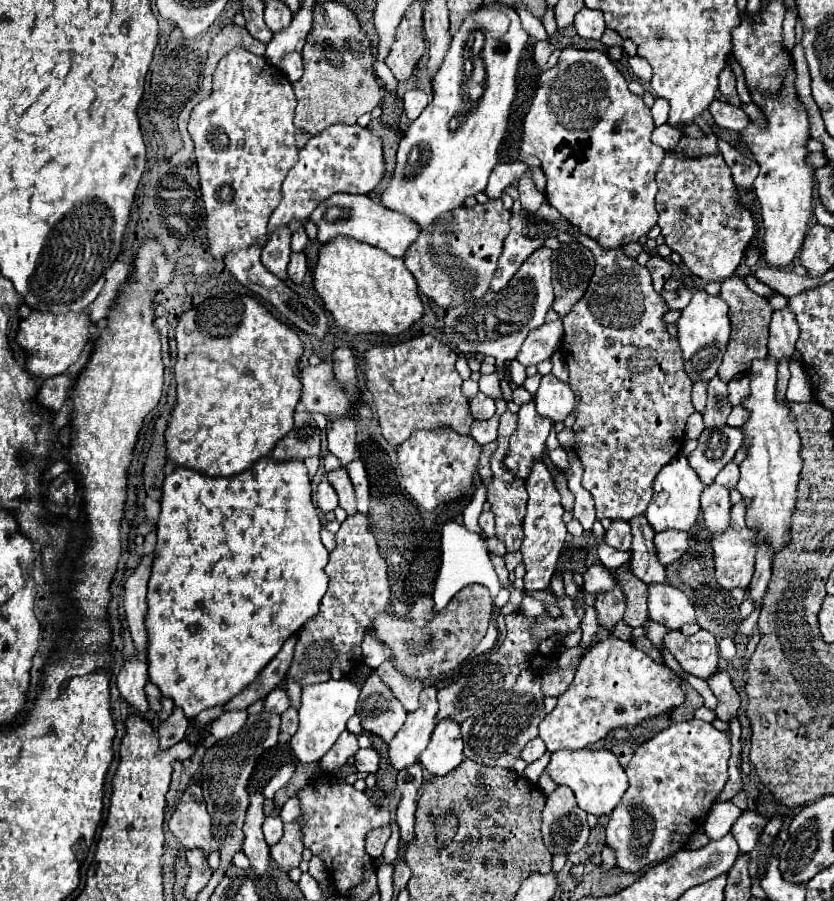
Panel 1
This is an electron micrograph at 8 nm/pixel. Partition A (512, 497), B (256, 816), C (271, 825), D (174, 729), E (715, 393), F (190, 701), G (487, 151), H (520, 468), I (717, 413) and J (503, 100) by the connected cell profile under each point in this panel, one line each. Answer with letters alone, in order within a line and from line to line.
A
B
C
D
E I
F
G J
H

